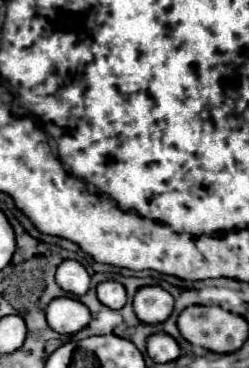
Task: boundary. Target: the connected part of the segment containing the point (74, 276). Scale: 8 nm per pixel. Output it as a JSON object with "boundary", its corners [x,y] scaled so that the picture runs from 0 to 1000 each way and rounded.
{"boundary":[[[257,707],[225,734],[225,766],[297,804],[329,804],[361,783],[361,750],[313,707]]]}

